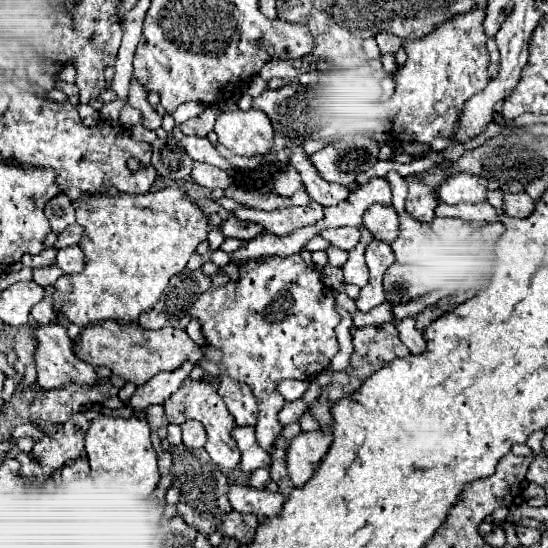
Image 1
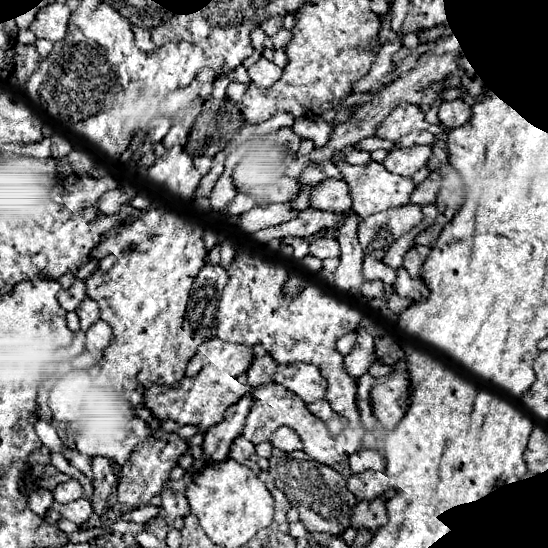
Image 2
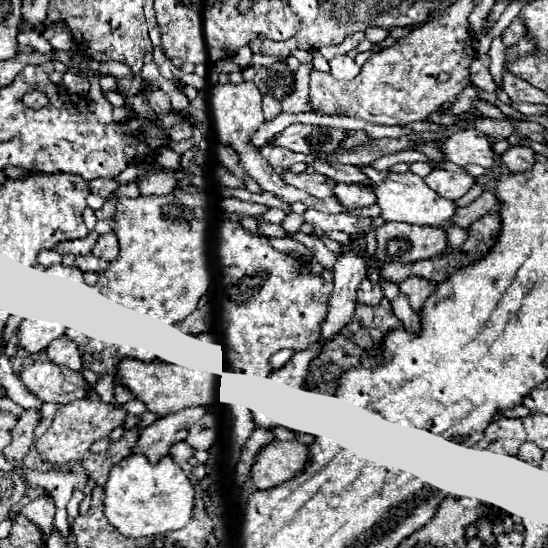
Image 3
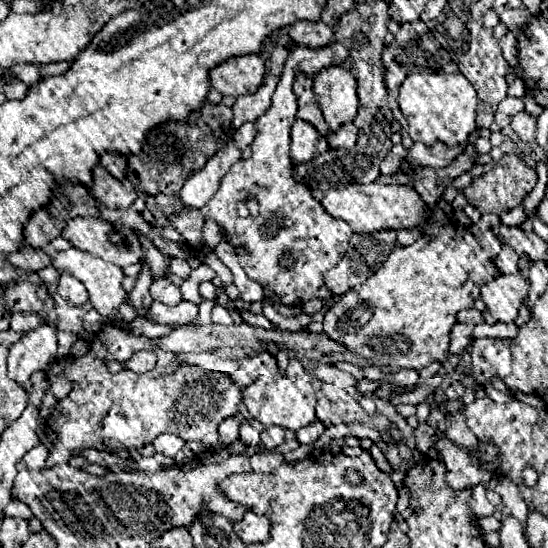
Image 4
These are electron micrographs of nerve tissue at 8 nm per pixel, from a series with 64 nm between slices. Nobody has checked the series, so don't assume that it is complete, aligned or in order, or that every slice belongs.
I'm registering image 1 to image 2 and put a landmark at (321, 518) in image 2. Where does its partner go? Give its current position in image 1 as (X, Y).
(195, 517)

